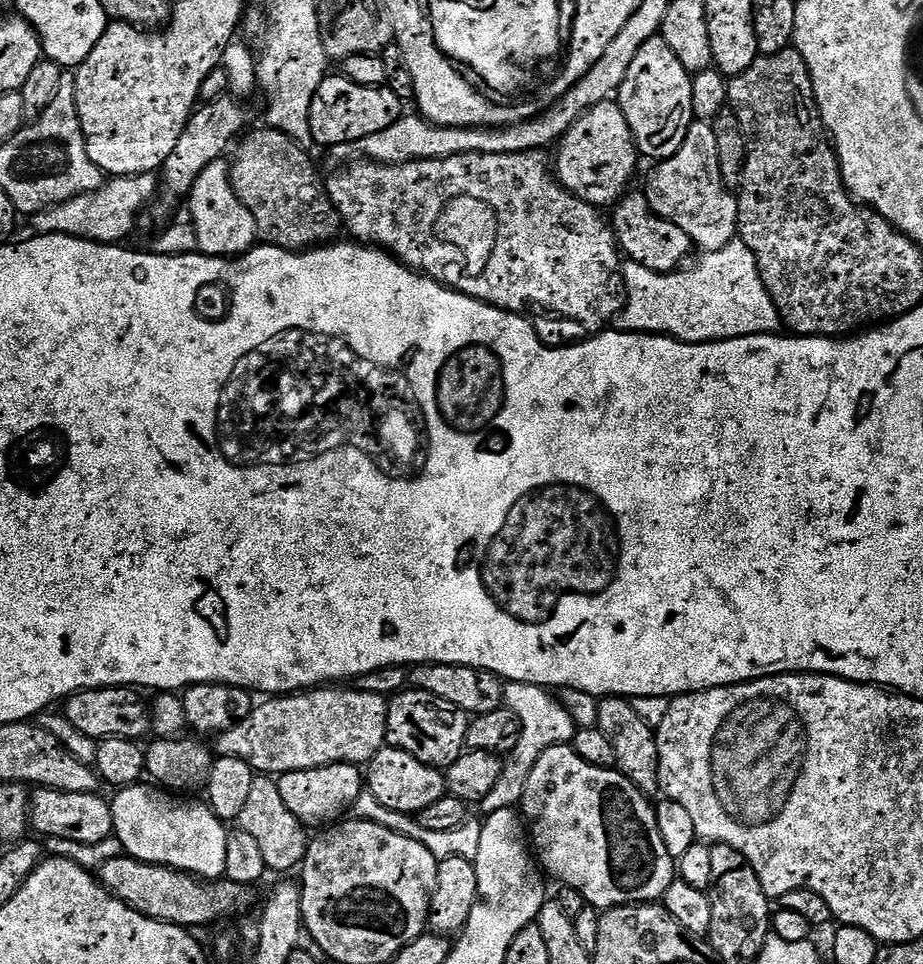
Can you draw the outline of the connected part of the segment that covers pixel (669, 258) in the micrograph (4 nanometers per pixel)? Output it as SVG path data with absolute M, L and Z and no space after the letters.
M629 190L624 193L622 202L615 205L616 213L610 216L612 231L616 234L617 245L625 257L631 263L646 266L646 270L671 274L681 267L680 264L691 252L694 252L694 245L682 230L682 226L674 226L666 218L657 216L648 204L648 197L643 191L635 192Z

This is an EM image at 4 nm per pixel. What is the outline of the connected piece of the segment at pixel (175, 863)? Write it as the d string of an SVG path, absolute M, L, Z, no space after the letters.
M141 782L119 789L115 793L116 797L111 797L112 830L115 839L120 839L120 844L124 847L121 849L143 864L163 864L165 868L190 872L207 881L221 879L226 870L226 846L229 833L225 821L219 820L207 803L200 801L199 804L198 801L192 800L196 798L181 798L163 787L147 783Z

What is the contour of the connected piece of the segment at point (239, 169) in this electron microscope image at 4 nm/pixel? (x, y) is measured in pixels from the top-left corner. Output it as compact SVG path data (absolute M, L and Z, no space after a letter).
M279 134L241 135L230 160L230 180L240 202L256 222L257 239L299 255L313 252L328 236L330 201L325 181L320 180L309 151L303 151L293 139Z

